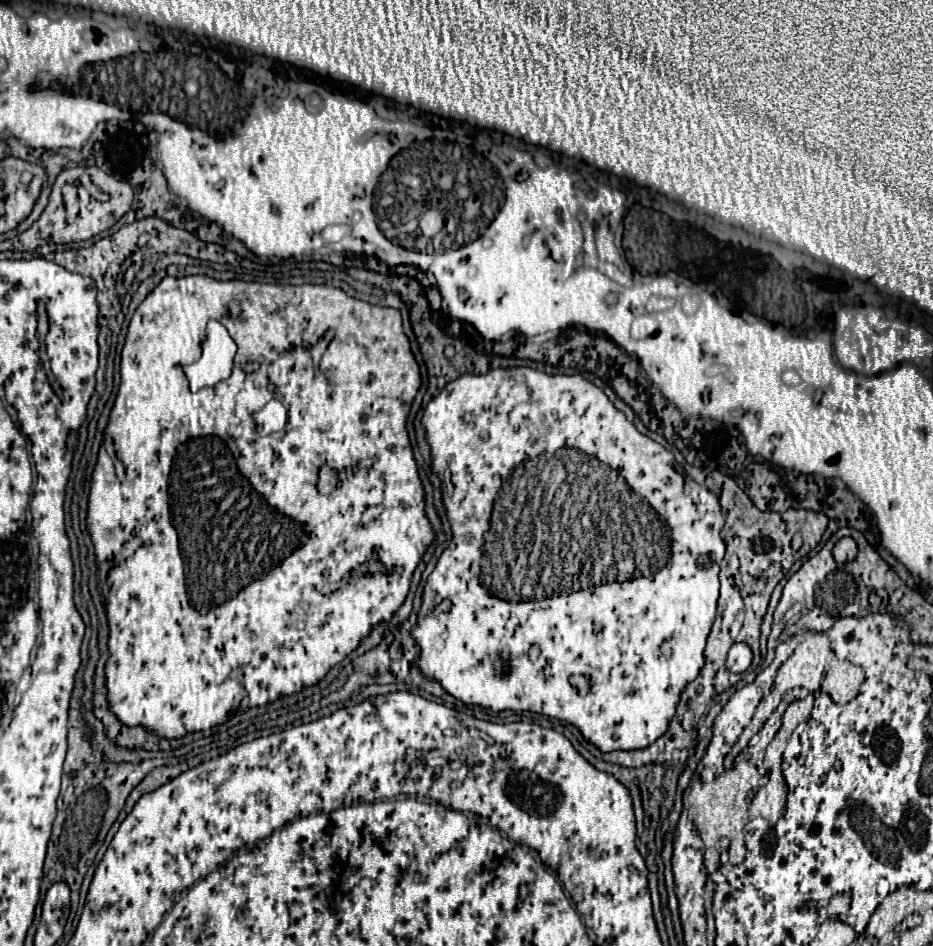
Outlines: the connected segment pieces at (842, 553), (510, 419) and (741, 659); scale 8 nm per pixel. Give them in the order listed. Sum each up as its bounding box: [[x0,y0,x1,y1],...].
[[832,536,858,562],[412,368,726,752],[726,642,752,674]]

